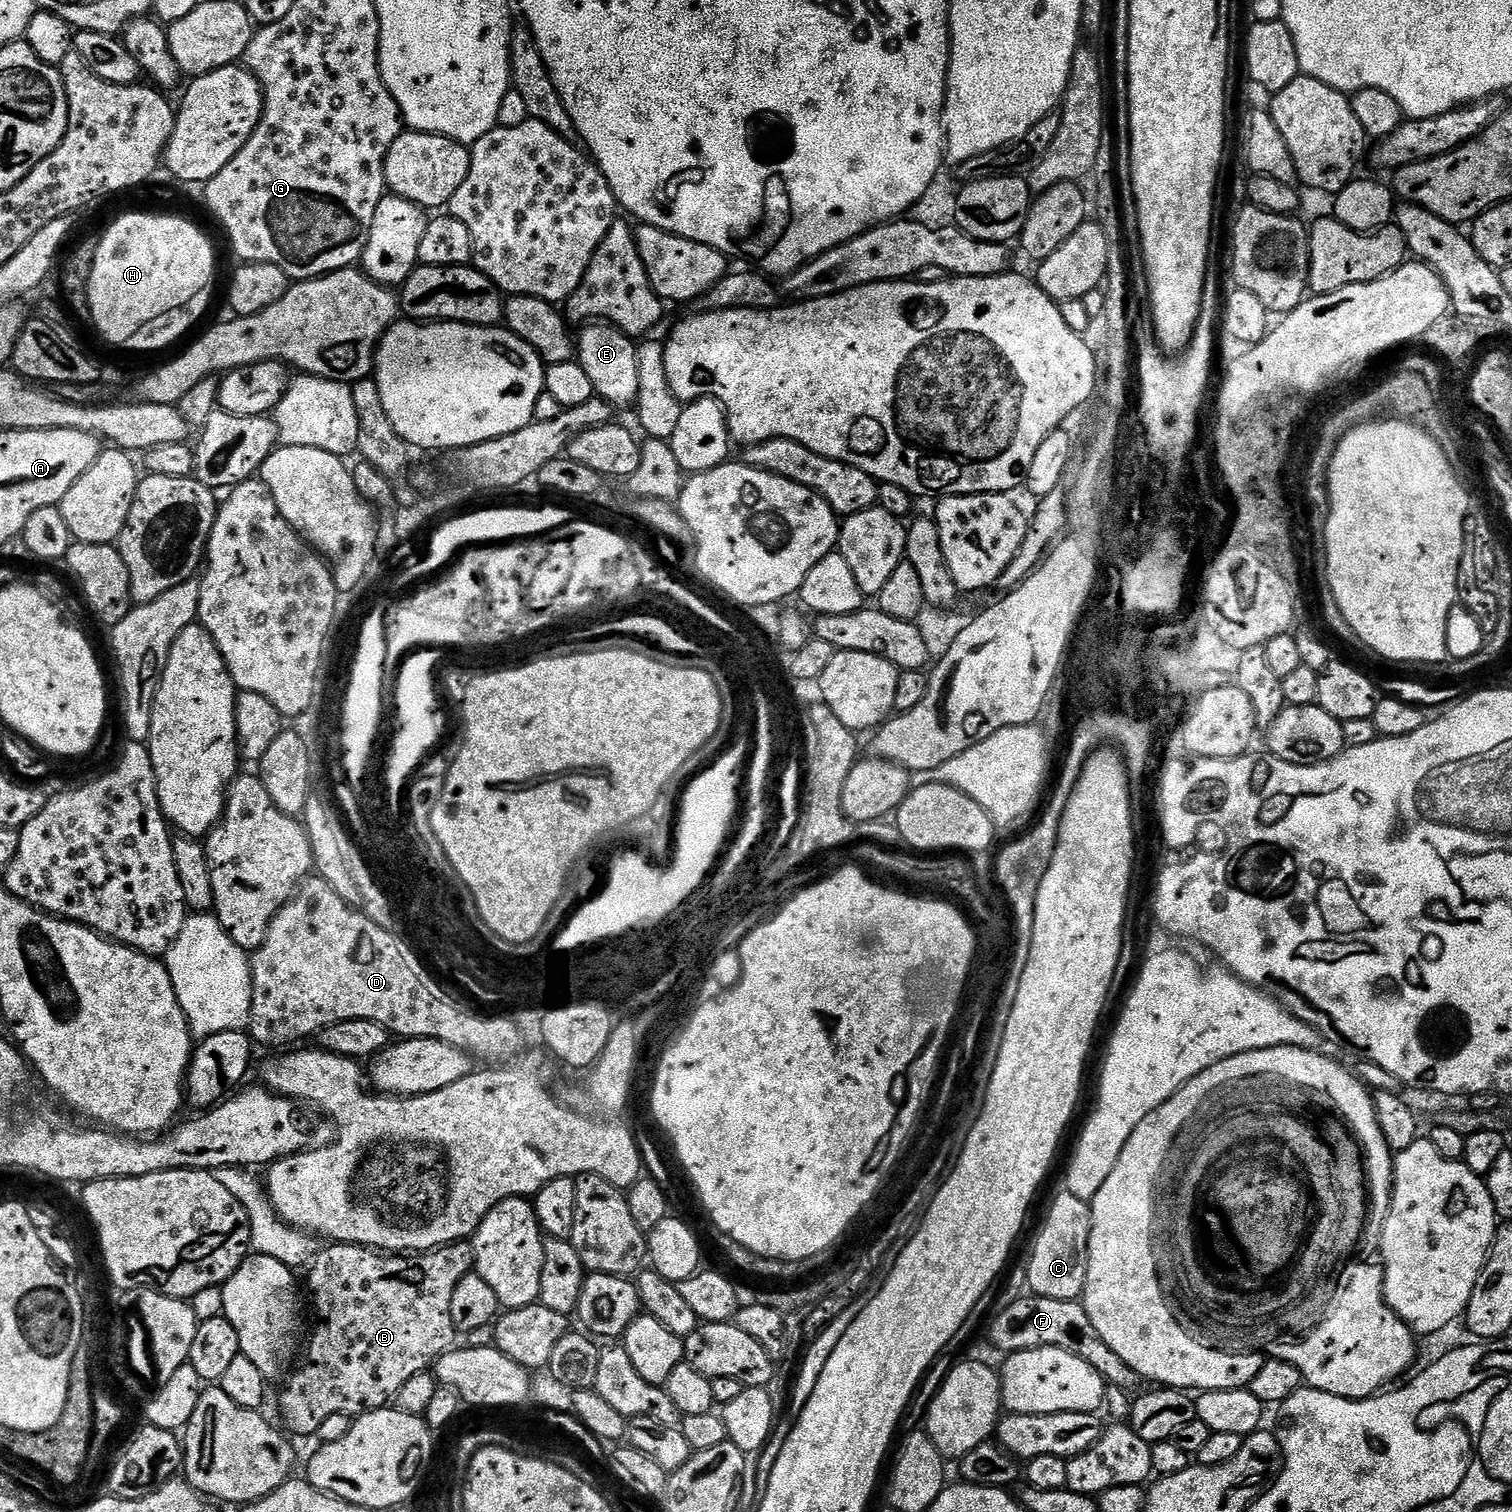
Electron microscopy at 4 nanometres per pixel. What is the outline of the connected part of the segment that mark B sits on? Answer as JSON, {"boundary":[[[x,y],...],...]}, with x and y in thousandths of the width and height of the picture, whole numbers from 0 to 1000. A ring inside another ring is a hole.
{"boundary":[[[304,820],[302,823],[296,823],[284,828],[274,829],[255,829],[248,825],[240,825],[239,823],[222,821],[212,825],[202,841],[204,842],[204,854],[206,856],[206,868],[209,870],[209,879],[206,881],[206,892],[204,894],[204,900],[196,908],[194,907],[190,911],[190,916],[185,921],[185,934],[188,936],[188,940],[190,941],[190,946],[194,950],[204,950],[206,951],[213,943],[213,940],[218,938],[218,935],[231,935],[235,938],[239,937],[240,934],[247,934],[251,931],[257,931],[266,919],[266,917],[269,917],[269,914],[274,911],[274,909],[284,907],[288,900],[294,897],[296,894],[298,894],[302,888],[303,882],[300,877],[300,872],[298,872],[298,861],[300,859],[300,853],[303,848],[306,848],[306,845],[308,845],[308,843],[311,843],[314,838],[313,827],[310,820]]]}

